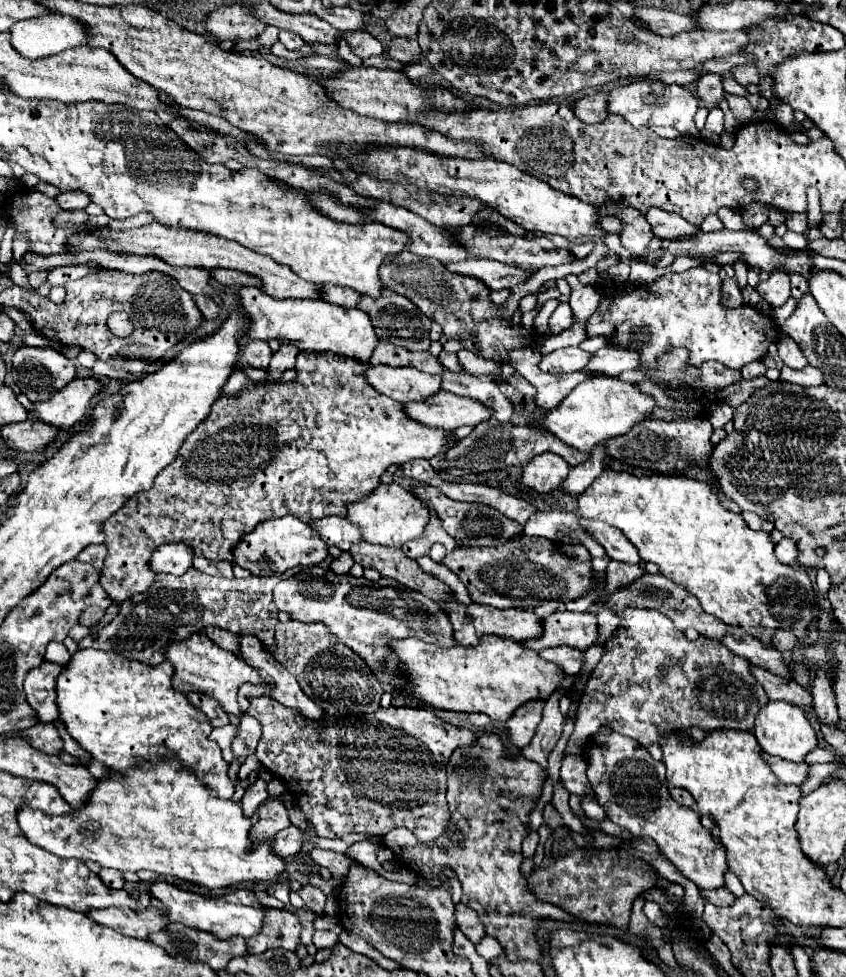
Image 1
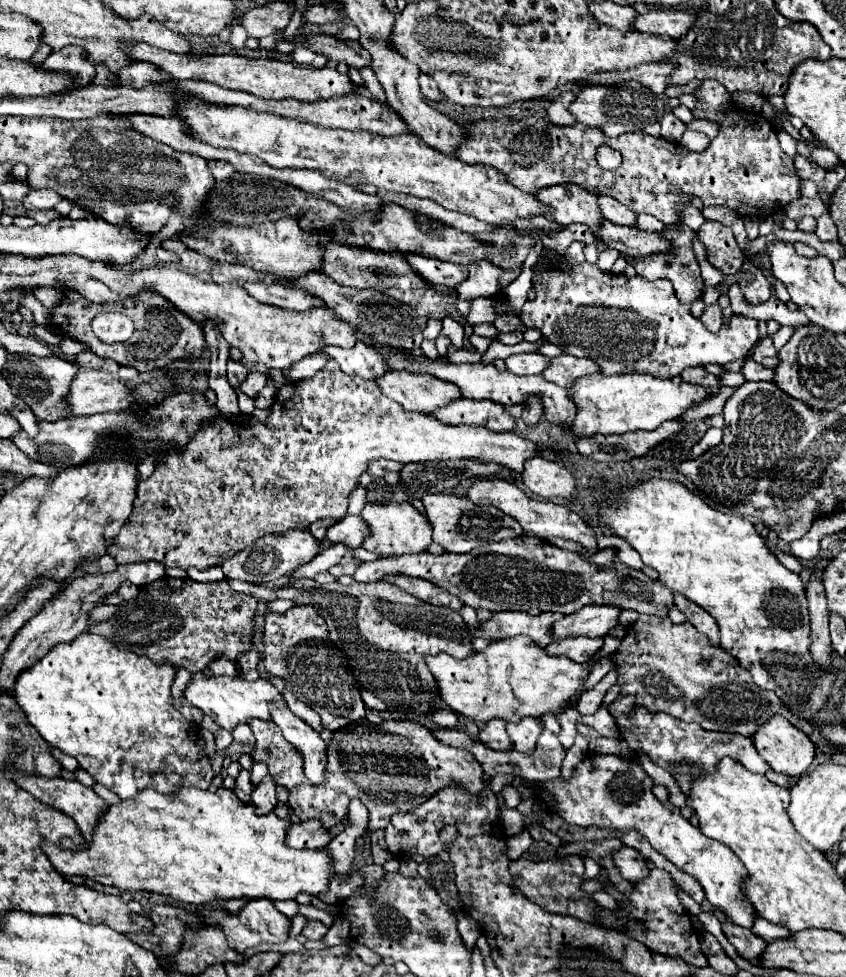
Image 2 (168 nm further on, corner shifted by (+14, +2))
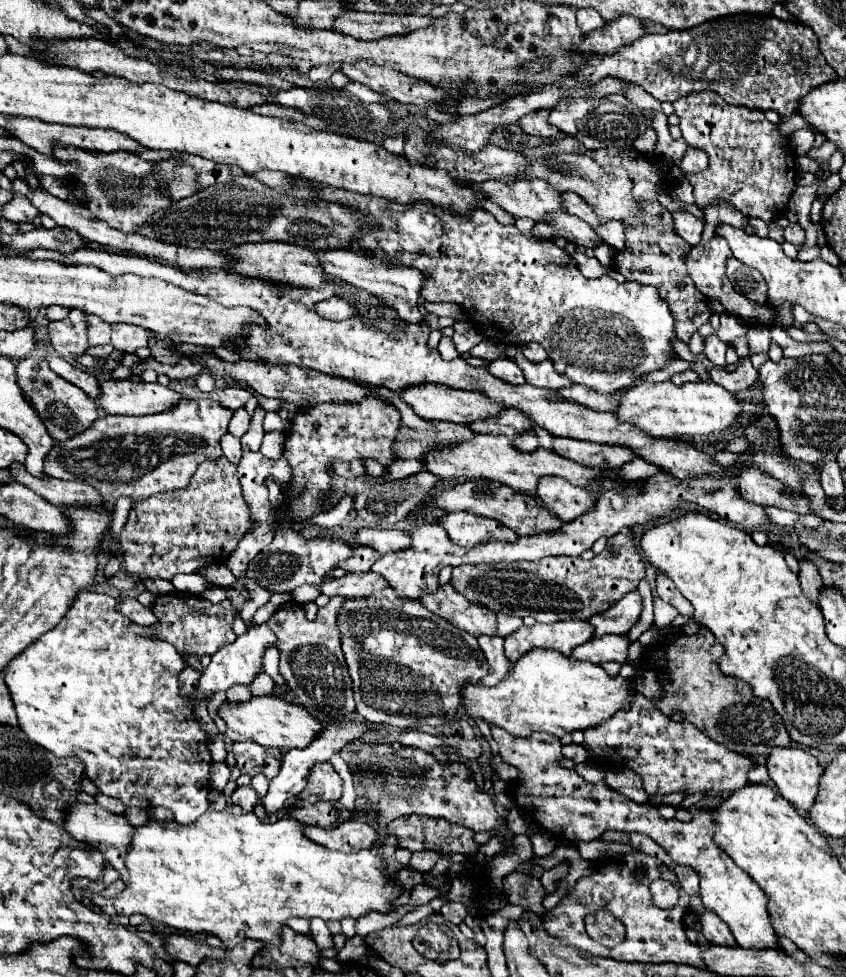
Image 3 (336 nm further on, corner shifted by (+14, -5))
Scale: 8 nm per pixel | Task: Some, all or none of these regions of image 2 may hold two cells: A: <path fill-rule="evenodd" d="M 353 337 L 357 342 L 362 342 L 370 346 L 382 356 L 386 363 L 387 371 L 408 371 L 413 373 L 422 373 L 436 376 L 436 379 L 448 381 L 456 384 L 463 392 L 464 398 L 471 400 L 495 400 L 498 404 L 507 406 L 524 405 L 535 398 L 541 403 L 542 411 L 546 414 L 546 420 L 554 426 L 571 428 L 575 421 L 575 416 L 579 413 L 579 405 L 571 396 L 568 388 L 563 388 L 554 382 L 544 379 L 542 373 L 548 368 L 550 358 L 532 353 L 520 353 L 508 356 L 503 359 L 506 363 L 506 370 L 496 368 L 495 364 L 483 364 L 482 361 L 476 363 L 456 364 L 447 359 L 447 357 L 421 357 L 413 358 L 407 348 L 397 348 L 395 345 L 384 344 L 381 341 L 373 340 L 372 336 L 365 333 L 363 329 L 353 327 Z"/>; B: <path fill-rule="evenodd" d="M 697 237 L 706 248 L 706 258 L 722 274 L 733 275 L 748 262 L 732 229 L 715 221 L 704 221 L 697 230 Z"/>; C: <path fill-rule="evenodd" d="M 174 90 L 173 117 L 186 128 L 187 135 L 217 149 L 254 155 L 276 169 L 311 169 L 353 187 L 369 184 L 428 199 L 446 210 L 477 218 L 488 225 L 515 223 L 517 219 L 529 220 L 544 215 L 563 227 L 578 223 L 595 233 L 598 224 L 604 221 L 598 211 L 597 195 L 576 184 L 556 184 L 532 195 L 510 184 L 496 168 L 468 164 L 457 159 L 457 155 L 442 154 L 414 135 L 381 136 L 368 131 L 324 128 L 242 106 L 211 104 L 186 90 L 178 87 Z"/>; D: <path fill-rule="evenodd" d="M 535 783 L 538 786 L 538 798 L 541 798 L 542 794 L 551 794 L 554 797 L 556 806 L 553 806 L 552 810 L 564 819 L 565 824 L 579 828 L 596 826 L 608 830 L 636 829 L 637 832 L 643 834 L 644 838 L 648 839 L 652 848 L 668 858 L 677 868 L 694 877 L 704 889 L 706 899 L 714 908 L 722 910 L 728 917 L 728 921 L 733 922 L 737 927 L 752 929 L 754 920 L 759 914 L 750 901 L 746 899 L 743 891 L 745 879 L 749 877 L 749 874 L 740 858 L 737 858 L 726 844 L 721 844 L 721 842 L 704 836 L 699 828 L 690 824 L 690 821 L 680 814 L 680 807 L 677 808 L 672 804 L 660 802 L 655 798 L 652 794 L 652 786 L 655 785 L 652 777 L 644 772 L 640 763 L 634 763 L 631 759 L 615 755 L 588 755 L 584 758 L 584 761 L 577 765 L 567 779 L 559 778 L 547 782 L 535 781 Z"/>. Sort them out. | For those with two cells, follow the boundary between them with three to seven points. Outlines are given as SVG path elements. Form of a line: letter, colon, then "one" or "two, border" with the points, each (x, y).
A: two, border (507, 369), (518, 375), (540, 375)
B: one
C: two, border (534, 195), (535, 199), (548, 210), (542, 214)
D: one

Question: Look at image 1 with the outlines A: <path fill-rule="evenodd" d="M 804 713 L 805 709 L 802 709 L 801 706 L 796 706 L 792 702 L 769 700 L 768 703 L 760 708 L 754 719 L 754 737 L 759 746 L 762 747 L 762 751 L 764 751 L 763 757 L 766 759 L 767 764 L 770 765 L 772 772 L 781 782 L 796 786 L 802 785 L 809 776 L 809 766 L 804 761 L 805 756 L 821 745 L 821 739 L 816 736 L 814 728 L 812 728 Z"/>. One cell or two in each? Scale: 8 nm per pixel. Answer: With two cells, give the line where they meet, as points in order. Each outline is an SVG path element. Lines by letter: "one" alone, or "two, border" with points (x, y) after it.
A: two, border (764, 753), (792, 761), (803, 761)

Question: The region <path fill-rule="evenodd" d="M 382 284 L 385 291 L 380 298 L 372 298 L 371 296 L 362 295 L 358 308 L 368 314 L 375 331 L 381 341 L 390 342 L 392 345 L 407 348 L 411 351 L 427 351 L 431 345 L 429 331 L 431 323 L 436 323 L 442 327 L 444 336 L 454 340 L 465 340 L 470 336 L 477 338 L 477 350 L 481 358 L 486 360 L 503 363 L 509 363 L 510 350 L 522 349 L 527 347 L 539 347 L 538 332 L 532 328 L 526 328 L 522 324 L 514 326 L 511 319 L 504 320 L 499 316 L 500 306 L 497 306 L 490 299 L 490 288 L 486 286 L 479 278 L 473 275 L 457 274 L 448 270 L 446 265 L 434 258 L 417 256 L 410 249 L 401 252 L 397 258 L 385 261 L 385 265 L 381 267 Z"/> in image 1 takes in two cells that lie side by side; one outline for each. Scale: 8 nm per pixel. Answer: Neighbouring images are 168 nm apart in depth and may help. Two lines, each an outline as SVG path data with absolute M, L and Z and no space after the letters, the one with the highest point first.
M410 249L397 258L385 261L381 267L382 284L385 289L406 296L427 318L442 327L444 336L454 340L477 338L477 350L481 358L509 363L510 350L539 347L538 332L522 324L514 326L511 319L499 316L500 306L490 299L490 288L473 275L457 274L434 258L417 256Z
M387 289L380 298L362 295L357 307L368 314L381 341L390 342L392 345L407 348L411 351L427 351L431 345L429 331L433 321L422 314L406 296L401 296L401 294Z

